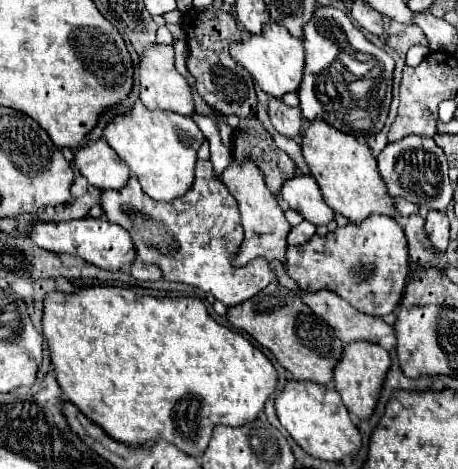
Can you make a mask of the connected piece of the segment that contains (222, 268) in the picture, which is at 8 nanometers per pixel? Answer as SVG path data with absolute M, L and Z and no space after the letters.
M210 160L196 162L196 174L194 174L192 188L184 196L176 198L174 202L152 200L150 196L146 196L142 192L138 178L130 176L130 180L124 188L104 190L100 194L100 206L102 206L108 222L122 226L130 234L130 238L136 246L136 256L140 260L144 260L146 264L156 264L162 270L162 276L166 280L198 286L200 290L212 294L216 300L224 302L226 306L236 306L236 304L252 298L254 294L258 294L270 282L274 282L274 274L270 272L266 258L256 258L248 266L232 264L232 258L236 258L236 254L240 252L240 242L244 238L244 230L240 226L240 214L238 214L236 200L226 190L226 186L216 178Z

